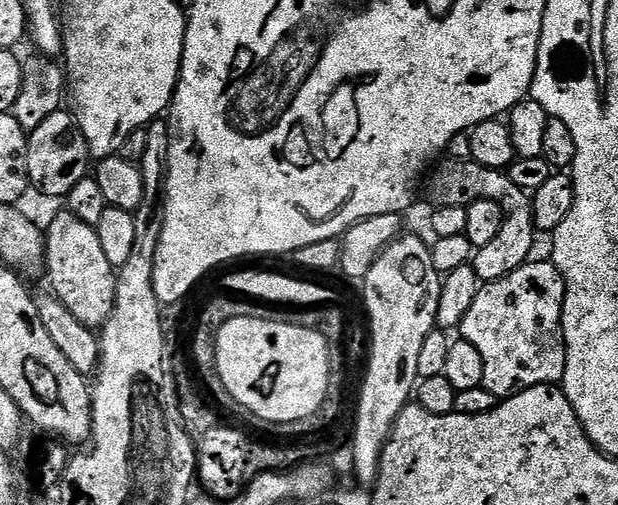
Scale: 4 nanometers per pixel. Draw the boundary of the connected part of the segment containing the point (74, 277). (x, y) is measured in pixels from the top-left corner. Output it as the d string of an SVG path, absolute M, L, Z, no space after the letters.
M62 210L51 220L51 225L46 225L45 239L47 250L45 253L45 276L51 279L50 291L87 328L92 330L102 329L104 322L113 312L115 301L115 277L117 269L111 265L109 258L101 250L101 238L97 238L94 227L87 225L81 218L68 210Z

